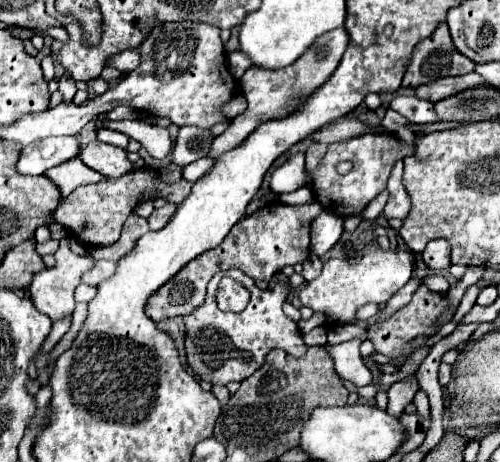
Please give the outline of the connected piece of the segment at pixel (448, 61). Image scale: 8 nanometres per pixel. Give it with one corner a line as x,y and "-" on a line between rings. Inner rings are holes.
440,22
434,34
424,38
412,52
402,86
416,88
444,76
460,76
474,70
474,62
460,54
450,38
446,22

